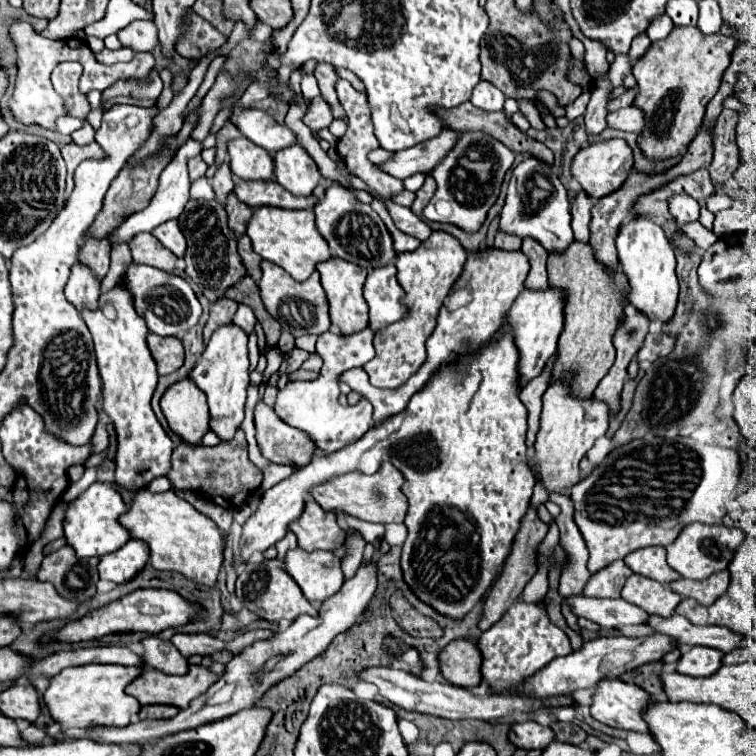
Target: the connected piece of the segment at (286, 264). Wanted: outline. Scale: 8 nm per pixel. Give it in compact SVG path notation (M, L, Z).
M263 205L263 207L255 209L253 219L249 221L249 227L247 227L247 235L251 237L255 253L259 253L263 259L283 267L295 281L309 279L311 273L315 271L317 263L331 259L329 245L317 231L313 209L289 211L289 209Z

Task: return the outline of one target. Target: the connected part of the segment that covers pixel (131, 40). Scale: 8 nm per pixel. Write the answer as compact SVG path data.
M137 19L119 29L117 37L123 47L129 47L133 51L151 51L157 45L157 27L153 21Z

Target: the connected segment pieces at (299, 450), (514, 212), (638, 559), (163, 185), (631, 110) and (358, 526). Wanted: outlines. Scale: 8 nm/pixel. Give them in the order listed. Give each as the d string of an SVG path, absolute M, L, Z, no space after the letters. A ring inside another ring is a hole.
M263 401L255 409L255 427L259 449L271 463L305 467L317 451L315 441L305 431L289 427Z
M525 155L525 159L513 169L513 179L509 183L507 199L501 211L499 227L505 233L515 233L521 239L533 237L547 251L549 249L565 249L569 241L573 241L571 229L571 213L569 213L569 197L561 179L553 175L553 167L537 157Z
M643 547L625 557L625 563L633 569L633 573L639 573L643 577L655 579L659 583L671 583L677 581L681 575L675 573L673 567L669 567L665 559L665 547Z
M191 139L185 141L184 145L181 145L181 149L177 149L175 157L167 163L167 167L163 169L161 177L159 177L159 189L157 193L151 197L149 205L139 211L139 213L133 213L115 233L115 237L111 237L111 243L115 241L129 241L133 239L137 233L141 231L153 231L157 225L161 225L163 221L169 221L169 219L177 219L181 215L181 209L185 207L185 201L189 201L189 169L187 169L187 161L195 155L199 155L203 151L203 143L197 141L197 139Z
M625 107L625 109L617 109L613 113L609 113L607 117L609 127L621 129L621 131L633 131L639 133L645 127L645 113L637 107Z
M344 515L344 519L349 527L362 534L367 543L372 543L377 547L377 541L384 537L385 526L383 524L362 521L349 515Z

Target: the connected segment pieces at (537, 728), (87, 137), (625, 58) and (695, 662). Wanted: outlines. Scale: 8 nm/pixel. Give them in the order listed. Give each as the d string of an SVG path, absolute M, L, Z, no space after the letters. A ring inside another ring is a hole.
M525 721L525 723L515 723L511 727L509 739L515 743L515 747L545 749L545 745L555 741L555 733L551 727L539 725L537 721Z
M85 119L85 121L83 121L83 127L71 133L71 139L73 139L73 143L85 145L85 143L91 143L91 141L93 141L93 133L95 133L95 129L93 129L91 123Z
M619 53L609 69L609 77L613 81L613 87L619 87L623 83L623 77L627 77L631 73L631 59L629 59L629 53Z
M689 647L679 659L677 671L691 677L707 677L721 669L723 653L717 649L705 649L705 647Z

